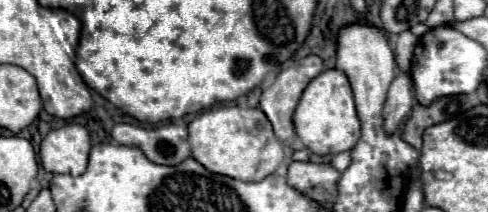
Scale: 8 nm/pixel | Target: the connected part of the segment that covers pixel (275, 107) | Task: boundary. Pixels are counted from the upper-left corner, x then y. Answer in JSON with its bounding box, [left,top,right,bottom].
[260,56,324,144]

